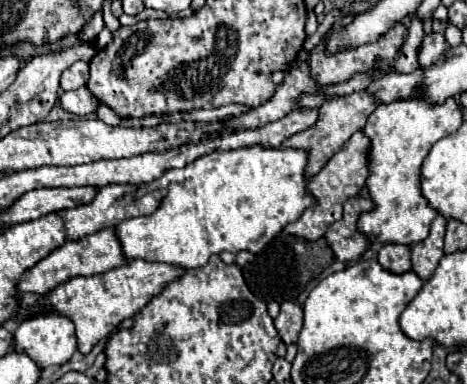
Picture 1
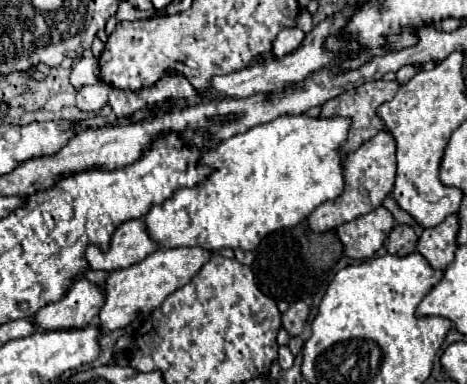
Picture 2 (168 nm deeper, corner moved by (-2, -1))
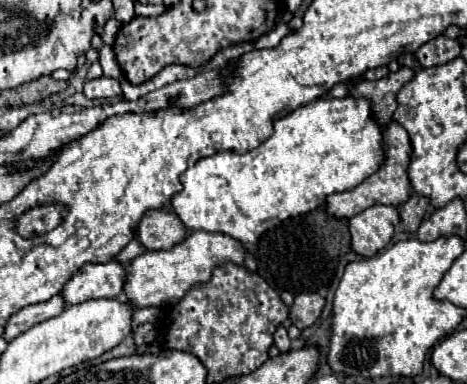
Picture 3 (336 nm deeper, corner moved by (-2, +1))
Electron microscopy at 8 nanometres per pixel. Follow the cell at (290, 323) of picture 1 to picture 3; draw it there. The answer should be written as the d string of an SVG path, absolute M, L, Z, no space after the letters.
M311 292L297 294L295 302L291 306L289 318L299 330L305 330L319 318L323 306L325 306L325 298L321 298L319 294L311 294Z

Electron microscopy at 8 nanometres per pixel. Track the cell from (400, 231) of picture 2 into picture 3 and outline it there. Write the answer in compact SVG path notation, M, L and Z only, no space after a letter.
M413 194L401 208L399 208L399 216L401 216L401 224L403 224L403 232L407 234L415 234L425 212L429 210L429 200L423 196Z

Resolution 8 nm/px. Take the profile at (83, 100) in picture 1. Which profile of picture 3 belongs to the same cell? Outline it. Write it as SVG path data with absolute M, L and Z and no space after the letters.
M101 76L97 80L85 82L83 94L87 98L91 98L91 100L95 100L95 98L117 98L121 94L121 88L119 88L119 82L117 80Z

